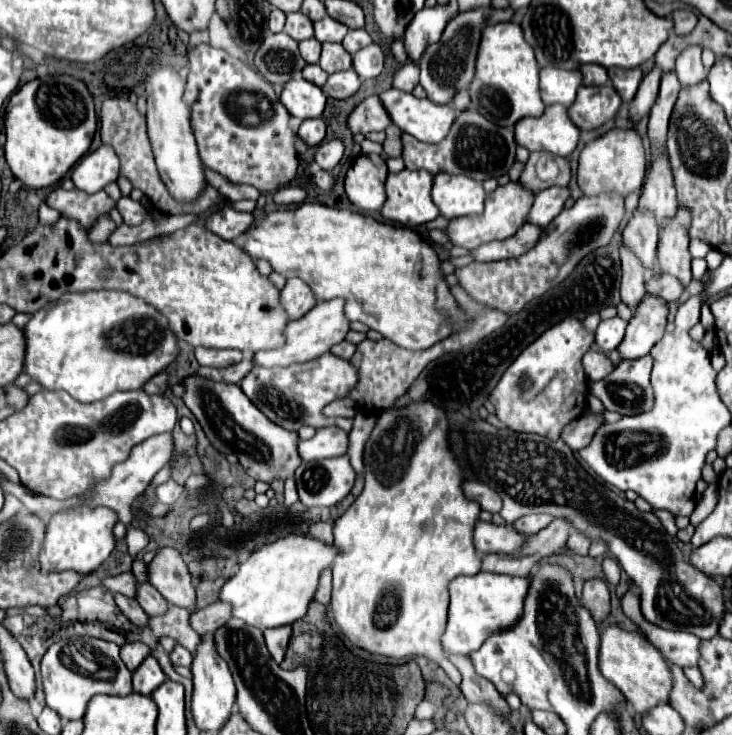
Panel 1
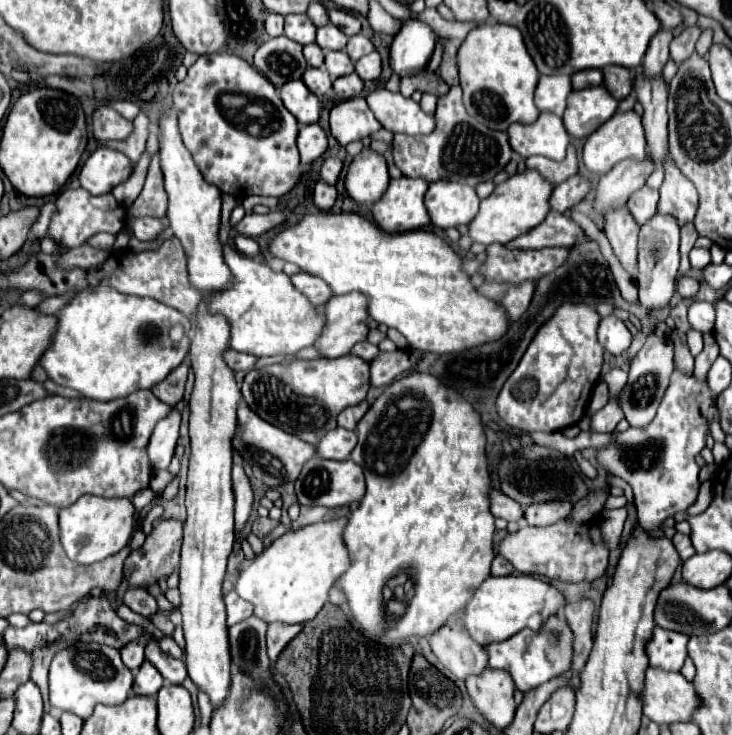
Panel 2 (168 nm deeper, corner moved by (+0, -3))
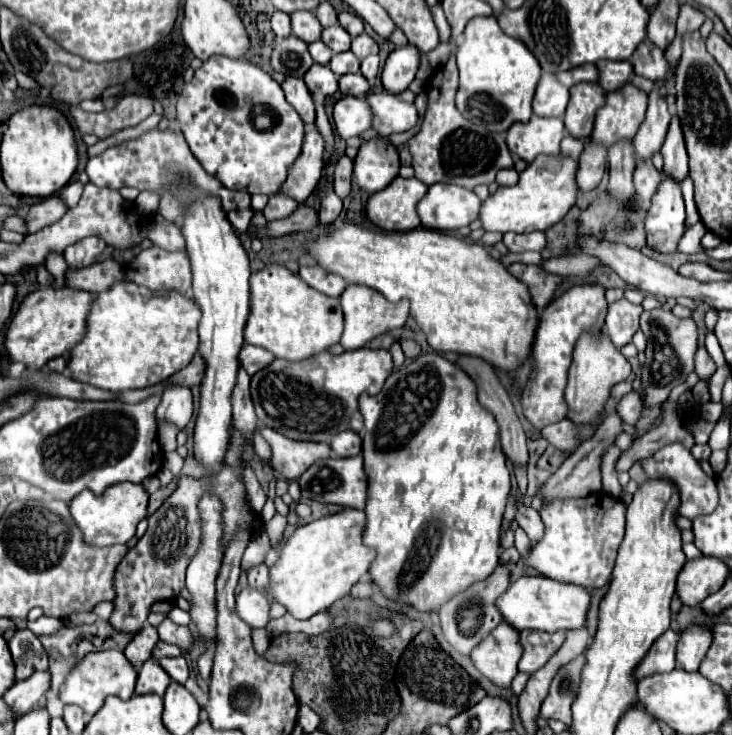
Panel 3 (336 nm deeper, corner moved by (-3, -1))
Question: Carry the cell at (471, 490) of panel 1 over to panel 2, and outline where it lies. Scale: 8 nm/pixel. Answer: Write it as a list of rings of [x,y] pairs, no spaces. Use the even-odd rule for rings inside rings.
[[[492,491],[490,493],[490,501],[492,501],[492,515],[494,517],[502,517],[506,521],[522,521],[524,519],[524,507],[520,503],[516,503],[514,499],[510,499],[508,495],[500,493],[500,491]]]

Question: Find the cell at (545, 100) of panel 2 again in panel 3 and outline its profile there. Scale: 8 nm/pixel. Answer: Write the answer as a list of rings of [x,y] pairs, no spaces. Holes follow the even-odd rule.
[[[553,73],[541,75],[533,99],[533,113],[539,117],[563,117],[569,103],[569,89]]]

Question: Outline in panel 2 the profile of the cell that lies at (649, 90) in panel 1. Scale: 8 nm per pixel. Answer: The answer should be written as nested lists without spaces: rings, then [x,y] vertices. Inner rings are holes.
[[[660,29],[660,31],[654,35],[654,39],[650,41],[648,51],[646,51],[646,55],[644,55],[644,63],[642,63],[644,73],[646,73],[648,77],[662,73],[662,67],[664,67],[664,63],[668,61],[668,45],[670,45],[672,37],[674,37],[672,31]]]

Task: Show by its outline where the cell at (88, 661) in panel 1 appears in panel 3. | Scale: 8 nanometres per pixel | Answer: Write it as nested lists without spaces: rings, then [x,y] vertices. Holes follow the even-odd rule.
[[[117,649],[93,651],[93,653],[87,653],[79,663],[75,663],[75,667],[67,673],[67,679],[59,691],[59,699],[67,705],[79,705],[81,709],[85,709],[87,715],[95,715],[101,709],[107,695],[129,699],[135,689],[135,679],[137,679],[137,671],[127,661],[123,651],[117,651]]]

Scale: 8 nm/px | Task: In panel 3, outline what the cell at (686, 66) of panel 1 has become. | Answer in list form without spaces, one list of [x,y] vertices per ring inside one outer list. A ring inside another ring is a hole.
[[[681,5],[679,19],[677,19],[677,33],[683,37],[687,33],[699,31],[699,27],[703,25],[703,21],[705,21],[705,15],[701,11],[693,9],[691,5]]]

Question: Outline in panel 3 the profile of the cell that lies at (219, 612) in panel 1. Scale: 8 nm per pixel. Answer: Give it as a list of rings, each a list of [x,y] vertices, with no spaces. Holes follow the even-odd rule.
[[[247,587],[237,595],[239,617],[245,619],[247,625],[251,625],[253,629],[265,627],[269,623],[269,607],[271,605],[267,597],[253,587]]]

